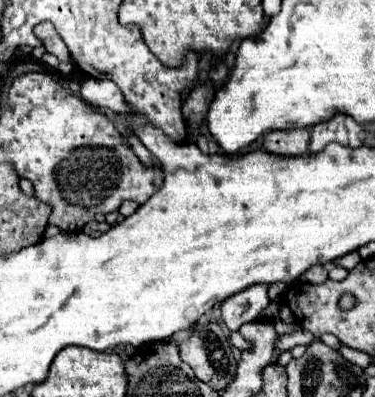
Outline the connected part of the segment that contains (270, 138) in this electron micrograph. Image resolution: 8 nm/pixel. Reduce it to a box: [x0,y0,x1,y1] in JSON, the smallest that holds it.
[264,129,310,157]

